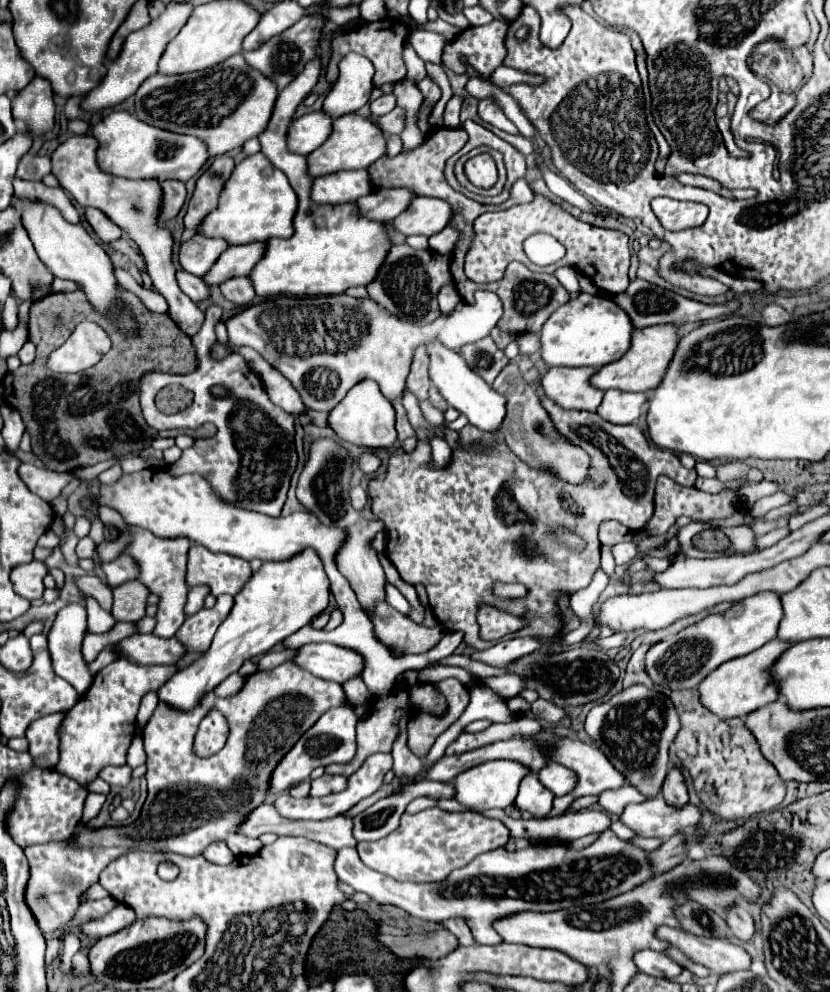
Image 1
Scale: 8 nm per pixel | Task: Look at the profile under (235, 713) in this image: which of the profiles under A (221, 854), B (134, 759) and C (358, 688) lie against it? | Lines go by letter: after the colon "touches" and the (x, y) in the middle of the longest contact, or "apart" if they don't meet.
A: touches (224, 843)
B: touches (143, 746)
C: touches (344, 693)

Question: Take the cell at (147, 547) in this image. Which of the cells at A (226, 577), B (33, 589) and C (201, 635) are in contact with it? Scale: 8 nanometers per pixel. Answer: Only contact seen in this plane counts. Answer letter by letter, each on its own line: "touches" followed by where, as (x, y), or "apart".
A: touches (186, 567)
B: apart
C: touches (180, 626)

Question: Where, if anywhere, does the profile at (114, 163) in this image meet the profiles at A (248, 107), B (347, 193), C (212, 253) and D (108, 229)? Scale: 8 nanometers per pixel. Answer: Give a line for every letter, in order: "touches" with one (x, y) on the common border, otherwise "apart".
A: touches (174, 132)
B: apart
C: apart
D: apart

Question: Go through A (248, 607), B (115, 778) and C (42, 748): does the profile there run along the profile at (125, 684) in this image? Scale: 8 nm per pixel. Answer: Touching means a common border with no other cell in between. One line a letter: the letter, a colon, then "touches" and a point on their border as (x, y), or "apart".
A: touches (167, 680)
B: touches (111, 765)
C: touches (59, 739)

